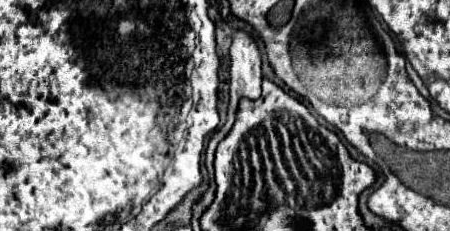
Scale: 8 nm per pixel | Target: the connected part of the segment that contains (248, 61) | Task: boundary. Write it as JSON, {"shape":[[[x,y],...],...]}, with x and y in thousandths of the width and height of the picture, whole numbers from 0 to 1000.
{"shape":[[[522,134],[518,143],[518,186],[513,186],[513,351],[509,351],[509,481],[504,481],[504,532],[478,567],[464,602],[460,628],[460,723],[469,714],[469,680],[487,610],[504,584],[504,567],[522,532],[522,489],[527,489],[527,446],[536,420],[571,429],[580,403],[580,229],[567,186],[567,169],[544,143],[544,134]]]}

